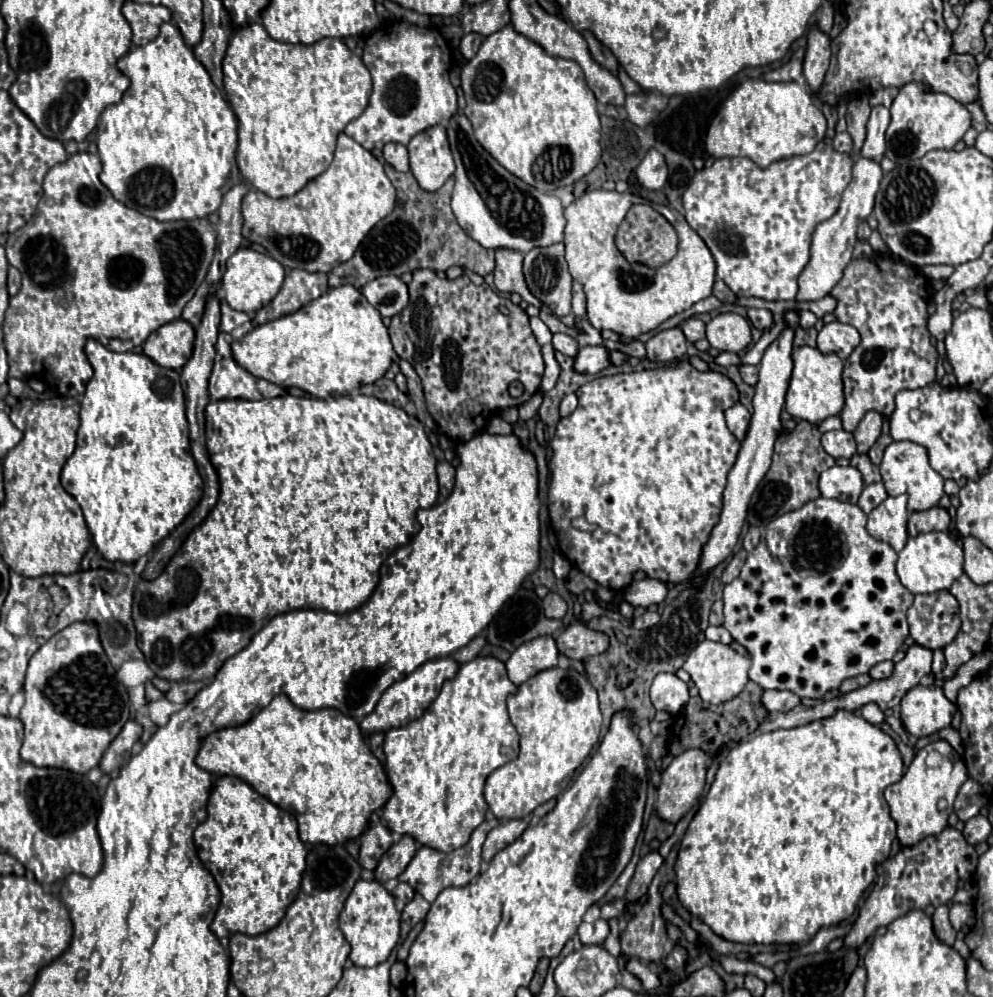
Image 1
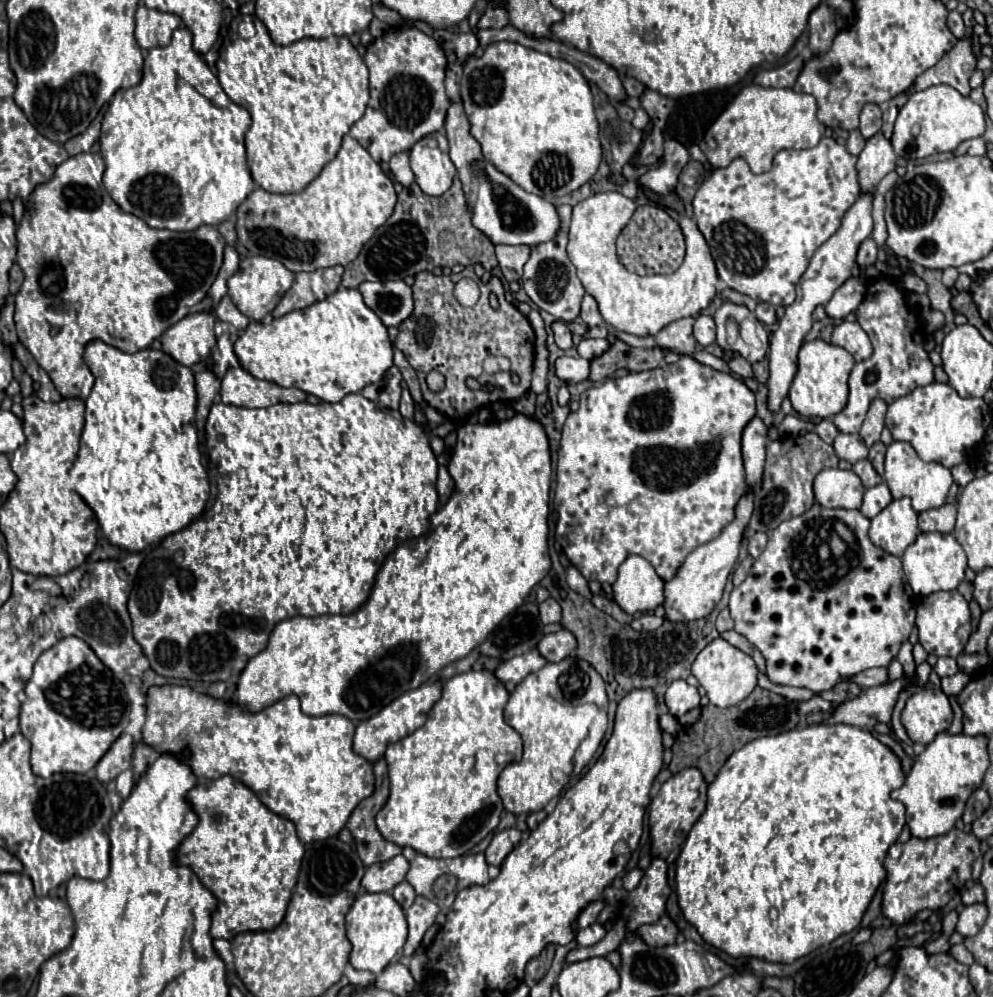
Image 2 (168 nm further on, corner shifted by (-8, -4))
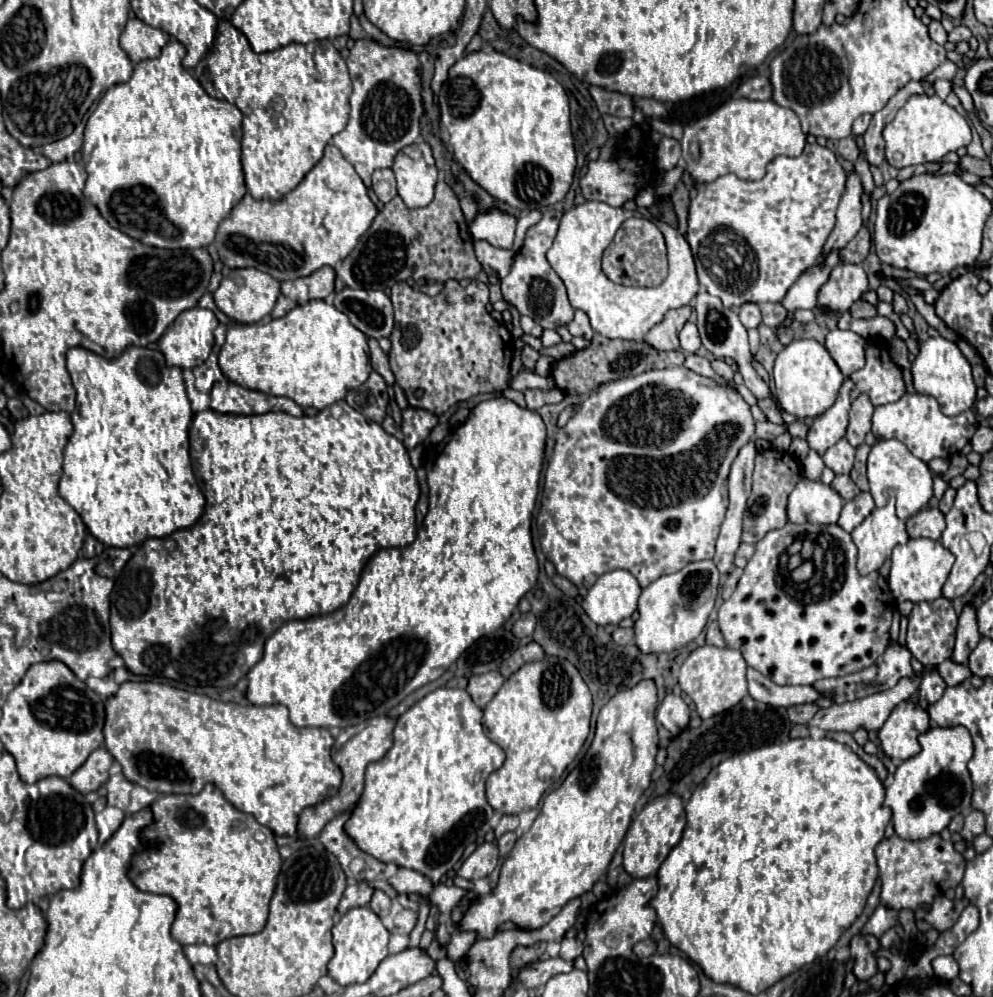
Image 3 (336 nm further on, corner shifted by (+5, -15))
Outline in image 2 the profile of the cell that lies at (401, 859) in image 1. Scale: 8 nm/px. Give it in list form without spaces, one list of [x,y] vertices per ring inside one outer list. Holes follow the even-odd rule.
[[[396,855],[390,861],[382,861],[378,865],[370,865],[362,879],[362,887],[370,893],[392,893],[392,889],[404,881],[410,869],[410,861],[404,855]]]

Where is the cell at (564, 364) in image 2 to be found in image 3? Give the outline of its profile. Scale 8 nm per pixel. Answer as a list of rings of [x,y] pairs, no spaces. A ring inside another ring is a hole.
[[[519,372],[519,374],[515,374],[513,378],[509,378],[509,388],[519,390],[519,392],[523,392],[523,390],[527,390],[527,388],[547,390],[547,388],[553,388],[553,386],[555,386],[555,382],[553,382],[551,376],[541,378],[541,376],[535,374],[535,372]]]

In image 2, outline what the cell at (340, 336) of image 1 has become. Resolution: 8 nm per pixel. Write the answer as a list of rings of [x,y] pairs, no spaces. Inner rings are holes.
[[[340,287],[334,295],[318,301],[306,309],[292,311],[270,323],[250,323],[248,329],[234,343],[234,353],[240,365],[254,377],[272,381],[280,387],[298,387],[326,403],[338,403],[348,393],[360,393],[366,385],[378,383],[382,375],[394,365],[394,349],[382,319],[364,303],[358,289]]]

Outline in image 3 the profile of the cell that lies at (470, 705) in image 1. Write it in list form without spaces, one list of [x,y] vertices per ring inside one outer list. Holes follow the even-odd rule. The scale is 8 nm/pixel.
[[[437,688],[397,718],[393,746],[381,760],[367,766],[365,790],[345,822],[347,836],[363,852],[381,862],[417,870],[437,884],[441,876],[455,868],[467,844],[483,840],[491,828],[485,822],[493,816],[493,808],[485,798],[485,780],[505,762],[505,752],[485,736],[481,716],[483,712],[465,690]]]

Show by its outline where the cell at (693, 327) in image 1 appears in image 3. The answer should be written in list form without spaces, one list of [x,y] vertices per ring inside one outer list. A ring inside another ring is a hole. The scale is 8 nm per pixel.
[[[687,322],[683,326],[683,330],[679,332],[679,340],[681,340],[681,350],[685,354],[693,354],[699,350],[701,346],[701,338],[699,338],[699,332],[697,332],[697,326],[693,322]]]

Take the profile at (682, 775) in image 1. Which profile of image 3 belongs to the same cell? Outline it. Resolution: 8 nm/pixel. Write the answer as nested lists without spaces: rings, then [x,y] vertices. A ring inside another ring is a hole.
[[[675,794],[659,796],[651,804],[647,804],[639,816],[631,822],[627,836],[623,840],[623,868],[631,878],[647,878],[657,874],[661,862],[667,858],[671,848],[681,840],[681,832],[685,828],[685,808],[683,800]]]

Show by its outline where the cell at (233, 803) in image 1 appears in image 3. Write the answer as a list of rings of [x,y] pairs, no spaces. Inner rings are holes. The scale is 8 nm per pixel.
[[[207,784],[199,794],[165,794],[165,796],[159,796],[151,802],[151,814],[153,814],[153,822],[149,826],[145,826],[141,830],[141,846],[143,850],[135,852],[133,858],[131,858],[131,864],[129,864],[129,878],[131,882],[141,890],[141,892],[151,892],[151,894],[165,894],[165,896],[171,896],[177,904],[177,914],[175,914],[175,920],[173,920],[173,926],[171,926],[171,936],[179,942],[179,944],[209,944],[209,946],[217,946],[221,940],[227,940],[227,938],[233,938],[233,936],[243,936],[243,934],[257,934],[261,932],[261,928],[265,926],[265,920],[267,920],[267,912],[269,912],[269,900],[275,892],[275,882],[277,882],[277,872],[281,870],[281,856],[277,852],[277,844],[275,844],[275,838],[273,838],[273,832],[259,824],[251,814],[245,814],[245,812],[239,812],[237,808],[233,808],[233,804],[229,804],[223,796],[223,792],[213,786],[213,784]],[[261,832],[265,838],[259,842],[255,838],[255,834]],[[149,848],[155,848],[155,850],[149,850]]]

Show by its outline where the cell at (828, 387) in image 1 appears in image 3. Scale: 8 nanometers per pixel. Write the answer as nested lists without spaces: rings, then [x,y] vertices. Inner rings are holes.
[[[793,340],[785,346],[775,360],[775,384],[777,384],[777,400],[781,408],[801,420],[817,418],[827,408],[833,406],[837,392],[843,384],[843,374],[829,356],[827,348],[817,340]]]

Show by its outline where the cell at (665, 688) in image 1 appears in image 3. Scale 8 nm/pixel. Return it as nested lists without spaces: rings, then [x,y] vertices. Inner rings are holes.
[[[667,694],[657,710],[657,720],[675,736],[689,724],[689,706],[681,696]]]

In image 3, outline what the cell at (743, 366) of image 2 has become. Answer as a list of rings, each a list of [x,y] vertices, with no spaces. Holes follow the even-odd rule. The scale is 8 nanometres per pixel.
[[[713,360],[711,362],[711,368],[715,370],[715,374],[719,374],[721,378],[725,378],[727,382],[733,380],[733,368],[725,360]]]

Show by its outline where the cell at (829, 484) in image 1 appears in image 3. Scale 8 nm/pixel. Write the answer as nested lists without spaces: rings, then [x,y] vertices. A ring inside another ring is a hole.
[[[803,478],[789,494],[787,518],[793,524],[835,524],[843,504],[843,498],[831,486]]]

